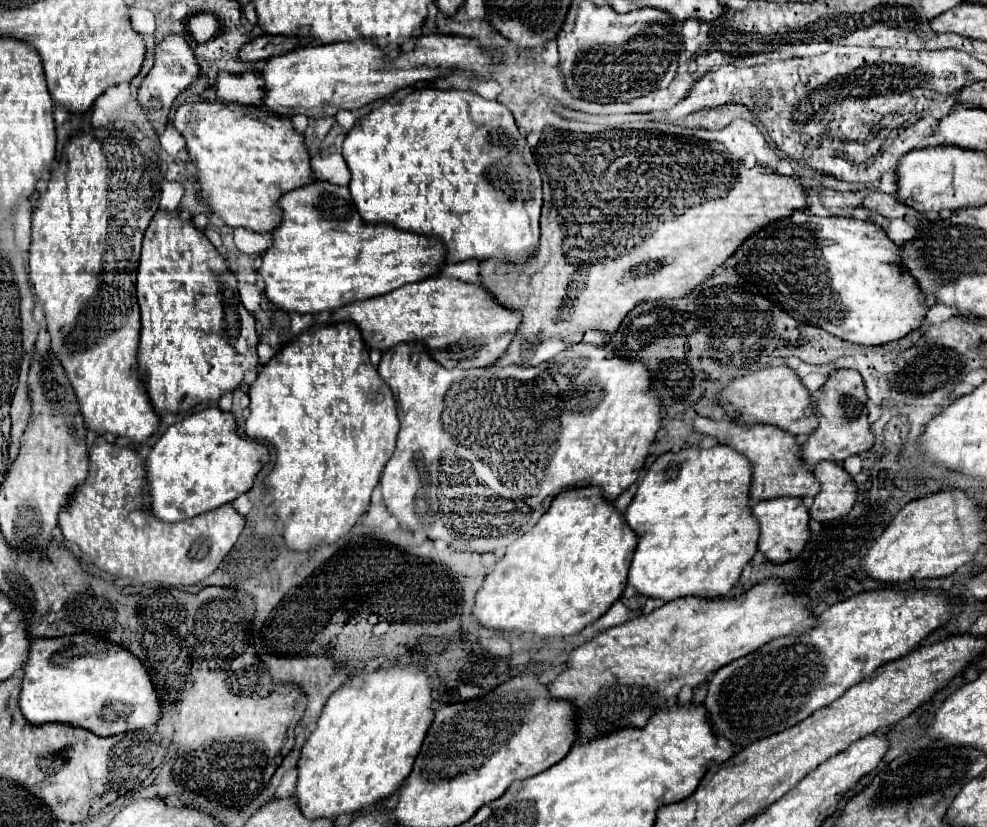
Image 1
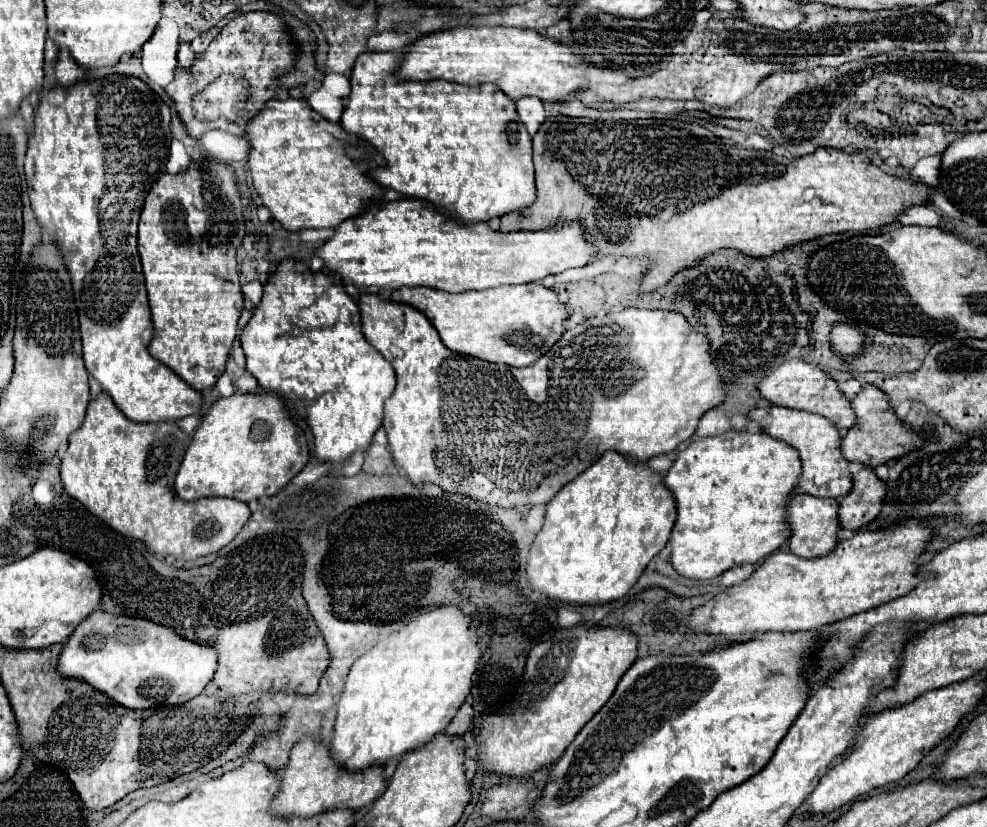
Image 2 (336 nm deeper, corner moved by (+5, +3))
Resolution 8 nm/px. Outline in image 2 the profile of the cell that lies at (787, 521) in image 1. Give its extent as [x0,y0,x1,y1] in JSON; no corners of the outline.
[786,495,840,557]

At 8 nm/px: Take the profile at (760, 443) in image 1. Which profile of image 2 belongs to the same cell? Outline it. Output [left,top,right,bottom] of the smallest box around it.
[750,407,852,499]

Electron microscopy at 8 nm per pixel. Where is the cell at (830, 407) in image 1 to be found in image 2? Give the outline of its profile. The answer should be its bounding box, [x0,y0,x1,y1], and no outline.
[842,385,926,467]

